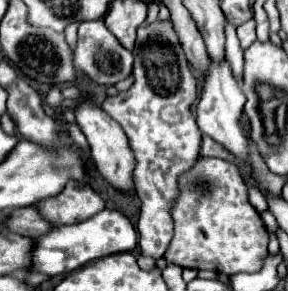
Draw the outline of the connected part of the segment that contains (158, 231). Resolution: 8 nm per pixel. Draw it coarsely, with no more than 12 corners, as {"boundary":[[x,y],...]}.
{"boundary":[[170,20],[144,22],[134,84],[102,108],[134,152],[138,246],[162,258],[200,152],[198,80]]}

